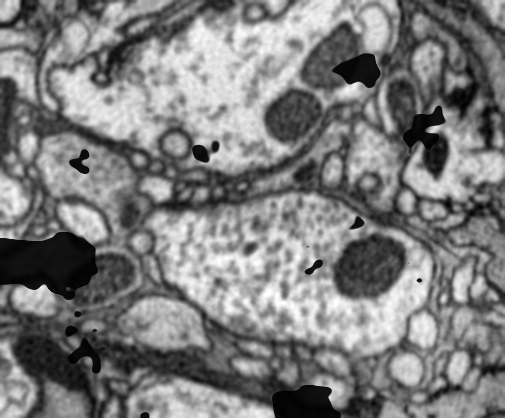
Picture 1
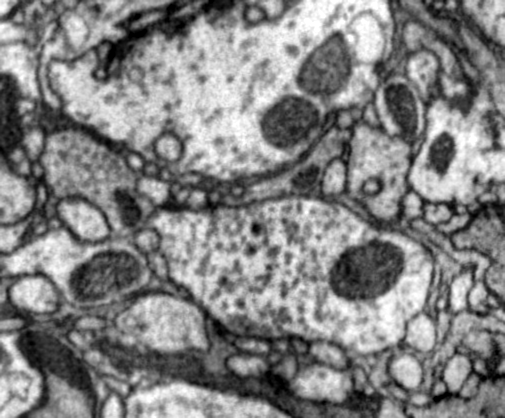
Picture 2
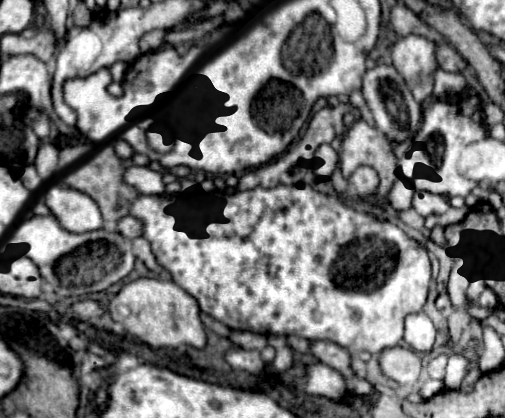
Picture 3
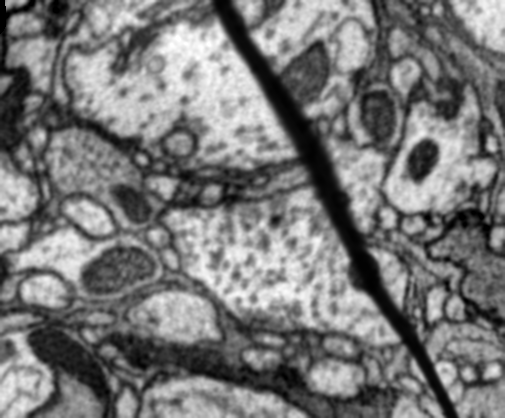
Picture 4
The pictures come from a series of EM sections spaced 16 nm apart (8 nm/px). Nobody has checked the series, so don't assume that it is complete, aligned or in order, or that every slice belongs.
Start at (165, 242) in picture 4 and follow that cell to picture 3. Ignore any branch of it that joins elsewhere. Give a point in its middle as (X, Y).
(130, 227)

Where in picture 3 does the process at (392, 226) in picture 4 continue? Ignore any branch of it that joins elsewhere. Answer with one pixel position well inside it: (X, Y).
(401, 198)

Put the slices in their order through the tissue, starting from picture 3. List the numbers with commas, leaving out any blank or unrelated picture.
3, 1, 2, 4

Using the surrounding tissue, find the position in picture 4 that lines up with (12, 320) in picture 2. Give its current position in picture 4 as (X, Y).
(21, 316)

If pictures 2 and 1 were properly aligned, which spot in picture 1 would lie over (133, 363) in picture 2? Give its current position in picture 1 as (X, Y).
(134, 363)

